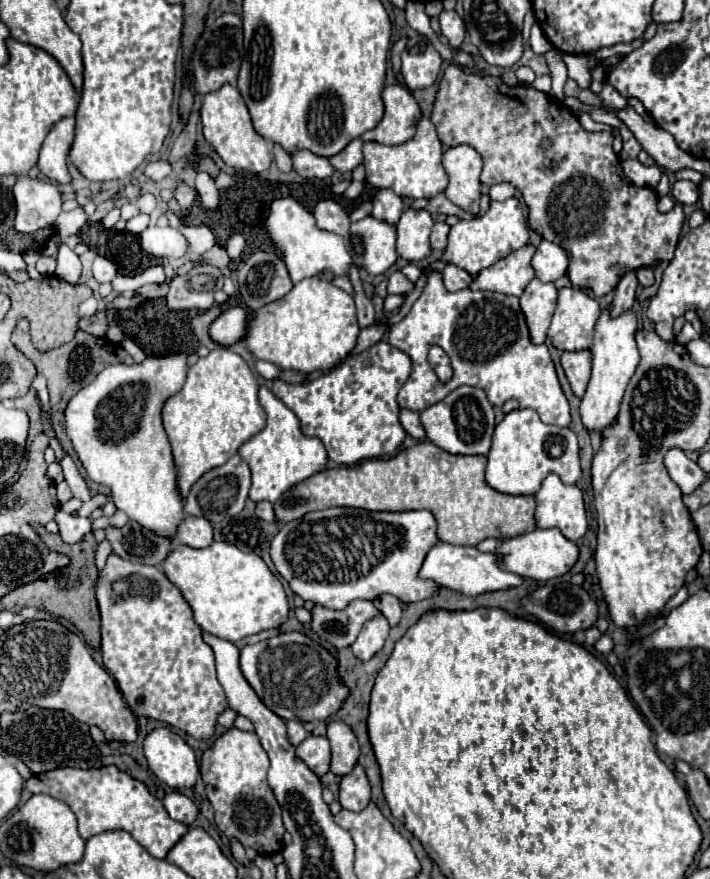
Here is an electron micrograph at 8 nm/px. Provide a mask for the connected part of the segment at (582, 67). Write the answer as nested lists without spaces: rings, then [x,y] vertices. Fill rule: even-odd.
[[[562,53],[562,59],[566,64],[569,78],[576,81],[580,88],[590,86],[592,76],[591,71],[594,67],[602,64],[595,58],[587,55],[575,55]]]

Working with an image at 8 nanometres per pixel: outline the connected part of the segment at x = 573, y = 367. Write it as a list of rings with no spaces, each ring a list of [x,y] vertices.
[[[590,350],[562,354],[562,368],[568,376],[568,382],[572,386],[574,396],[578,396],[578,398],[582,398],[586,392],[586,386],[590,380],[590,364],[592,364]]]

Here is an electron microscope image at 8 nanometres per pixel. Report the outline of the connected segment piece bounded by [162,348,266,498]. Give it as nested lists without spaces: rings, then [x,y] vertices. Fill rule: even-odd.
[[[214,348],[188,370],[184,388],[164,402],[162,420],[172,444],[178,492],[186,498],[202,474],[222,466],[248,438],[266,426],[266,412],[258,402],[258,380],[244,358],[228,348]]]

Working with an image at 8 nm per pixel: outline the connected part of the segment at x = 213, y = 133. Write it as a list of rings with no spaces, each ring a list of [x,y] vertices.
[[[226,84],[220,90],[206,94],[202,100],[200,118],[202,118],[202,132],[206,142],[212,146],[212,150],[216,150],[216,154],[224,160],[226,166],[234,170],[250,170],[250,172],[264,172],[270,168],[272,164],[270,142],[254,130],[248,108],[234,86]]]

